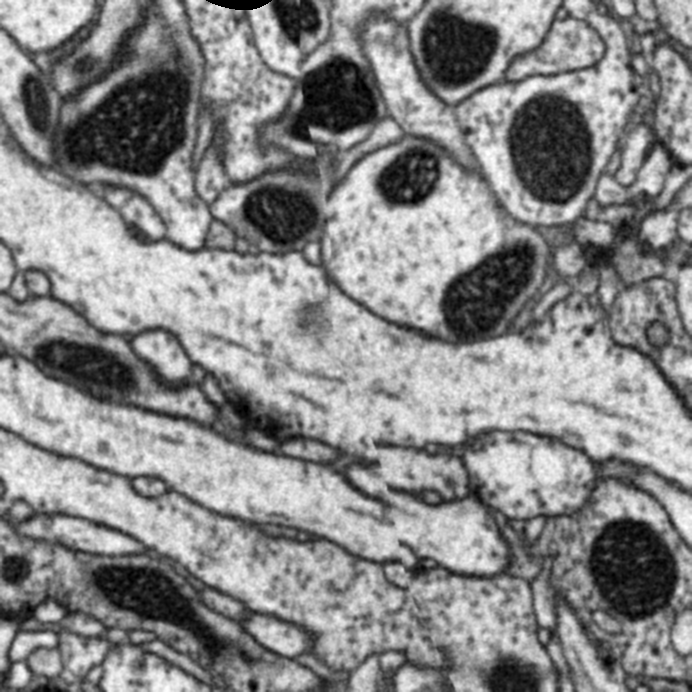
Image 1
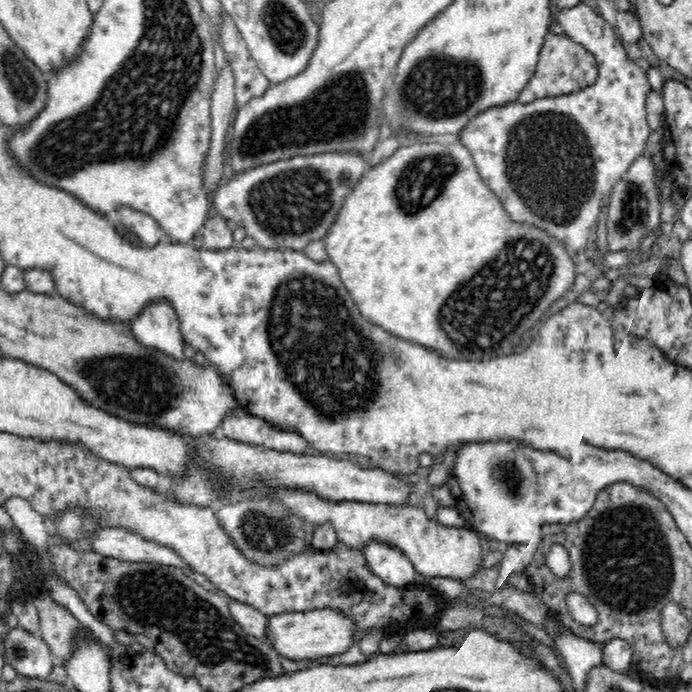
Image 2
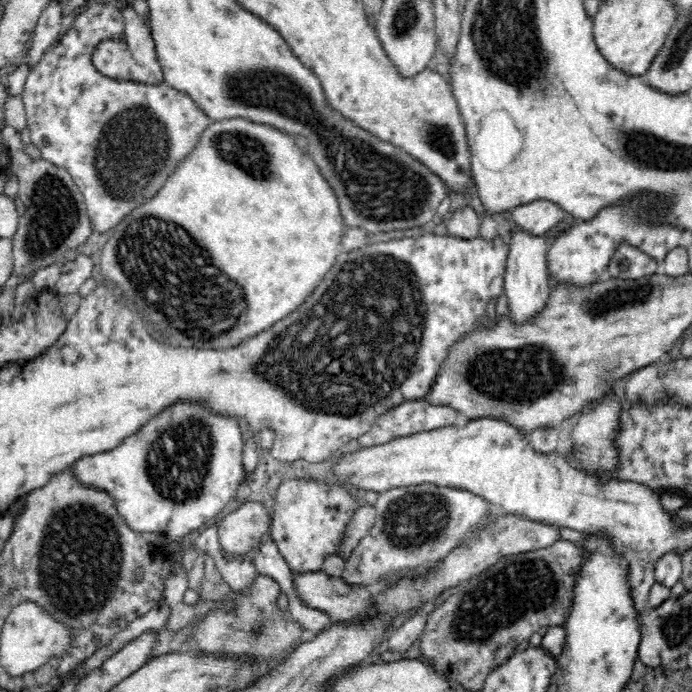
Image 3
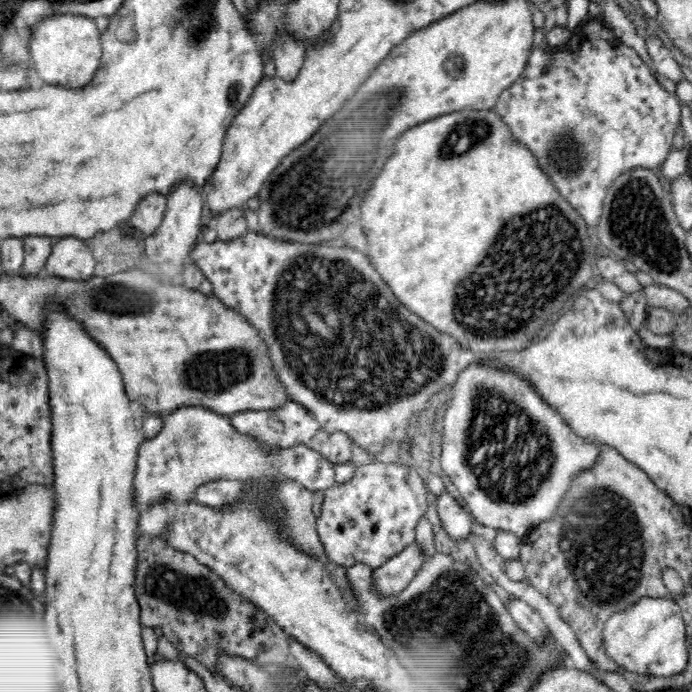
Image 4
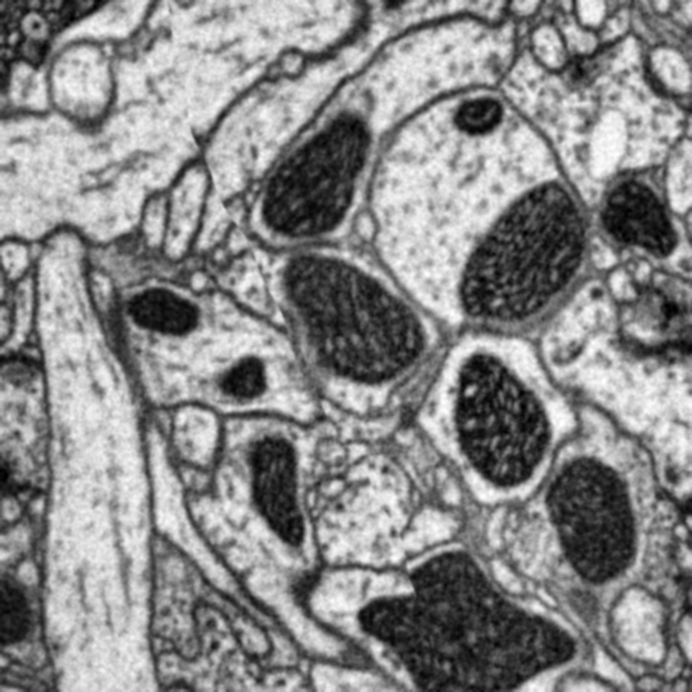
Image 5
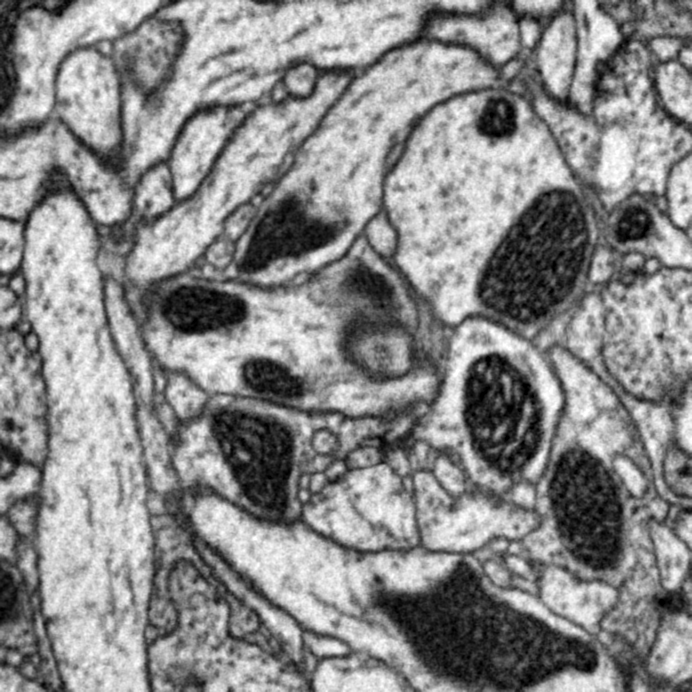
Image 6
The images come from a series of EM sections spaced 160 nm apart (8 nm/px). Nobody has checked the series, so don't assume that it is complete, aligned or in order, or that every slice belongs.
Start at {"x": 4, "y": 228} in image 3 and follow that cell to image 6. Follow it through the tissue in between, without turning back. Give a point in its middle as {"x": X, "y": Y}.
{"x": 688, "y": 183}

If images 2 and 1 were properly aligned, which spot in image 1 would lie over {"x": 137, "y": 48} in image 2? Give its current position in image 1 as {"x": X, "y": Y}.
{"x": 144, "y": 46}

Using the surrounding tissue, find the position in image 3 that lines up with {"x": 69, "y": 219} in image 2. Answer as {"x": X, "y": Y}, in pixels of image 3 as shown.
{"x": 617, "y": 208}

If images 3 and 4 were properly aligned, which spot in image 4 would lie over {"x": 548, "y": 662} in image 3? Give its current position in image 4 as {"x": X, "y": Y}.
{"x": 143, "y": 662}

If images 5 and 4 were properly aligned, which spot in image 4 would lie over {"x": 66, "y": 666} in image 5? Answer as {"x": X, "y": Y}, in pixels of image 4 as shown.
{"x": 62, "y": 656}

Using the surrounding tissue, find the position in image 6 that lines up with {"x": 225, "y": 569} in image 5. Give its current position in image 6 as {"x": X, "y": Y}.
{"x": 221, "y": 559}

